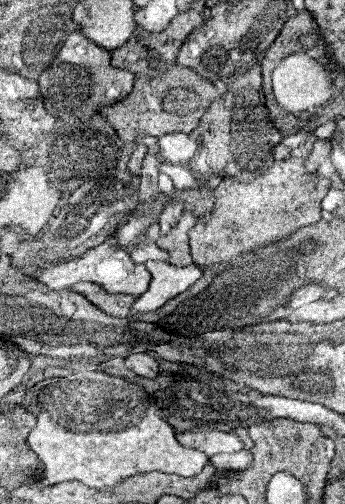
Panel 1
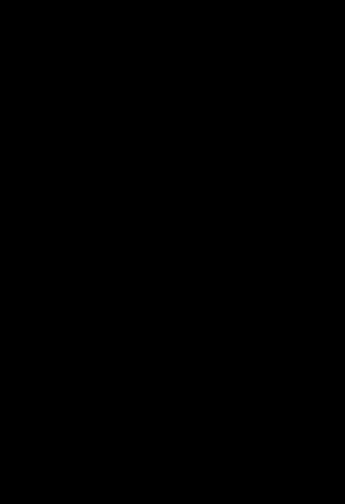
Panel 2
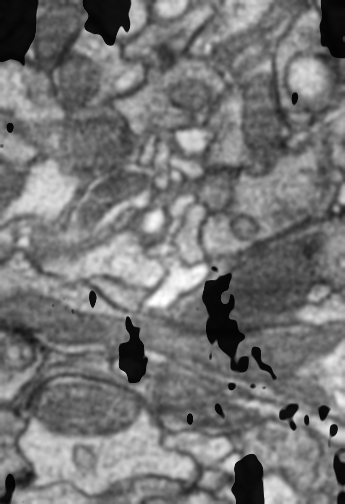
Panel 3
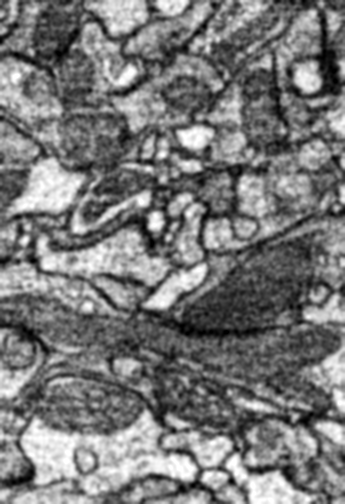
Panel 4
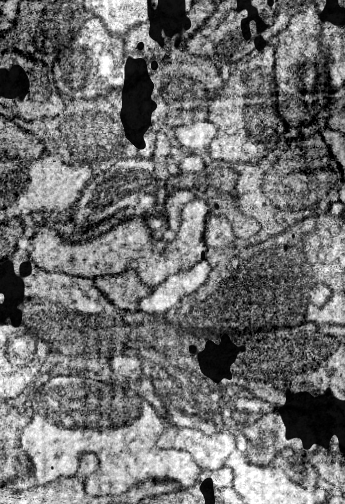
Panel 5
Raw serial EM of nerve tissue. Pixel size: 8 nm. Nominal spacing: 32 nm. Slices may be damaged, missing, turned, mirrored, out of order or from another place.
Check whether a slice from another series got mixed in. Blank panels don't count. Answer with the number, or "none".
none

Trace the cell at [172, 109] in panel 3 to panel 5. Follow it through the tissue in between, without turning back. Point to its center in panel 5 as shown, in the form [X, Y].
[178, 90]

